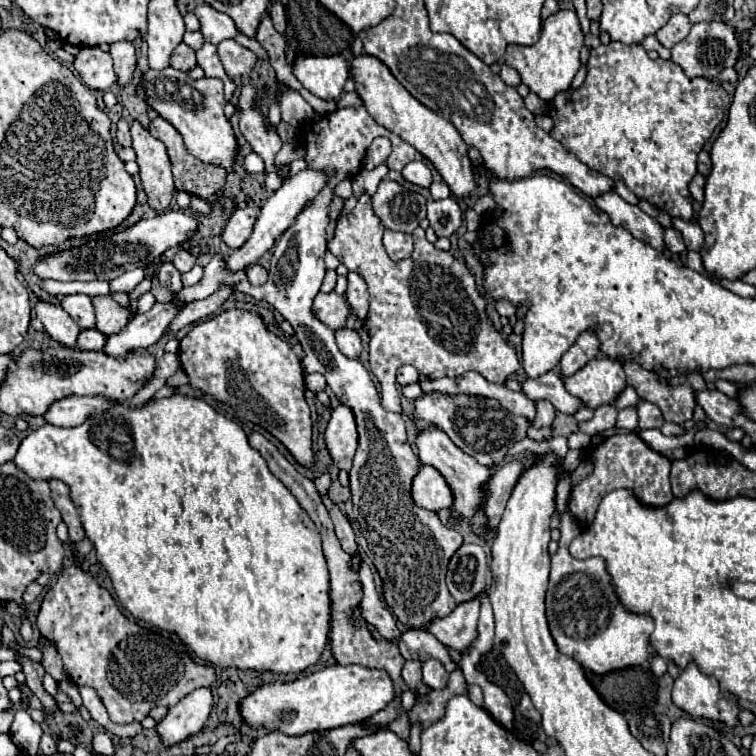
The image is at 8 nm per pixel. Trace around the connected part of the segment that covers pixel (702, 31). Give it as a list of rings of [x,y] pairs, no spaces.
[[[695,24],[687,38],[675,44],[675,48],[671,48],[671,60],[679,64],[689,78],[703,76],[715,80],[723,68],[735,64],[739,52],[741,48],[739,42],[735,40],[735,30],[729,24]]]

